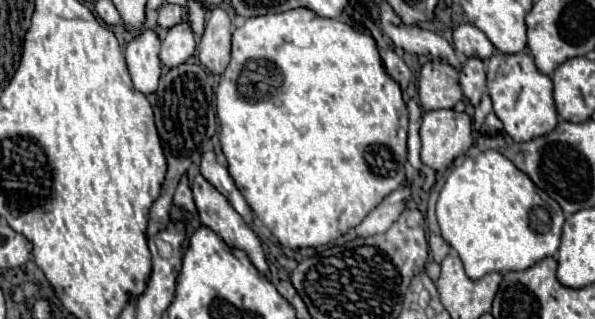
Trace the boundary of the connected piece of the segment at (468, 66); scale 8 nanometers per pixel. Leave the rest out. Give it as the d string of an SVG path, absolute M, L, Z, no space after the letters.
M468 58L460 70L460 86L472 106L478 106L486 92L486 72L478 58Z

